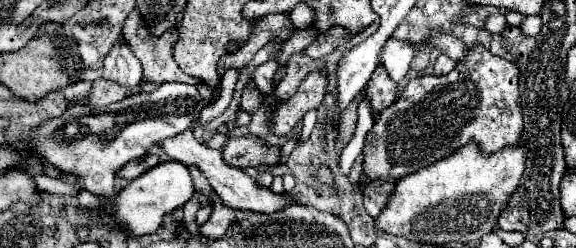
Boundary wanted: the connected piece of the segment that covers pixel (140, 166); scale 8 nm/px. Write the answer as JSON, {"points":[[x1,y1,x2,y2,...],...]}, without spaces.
{"points":[[150,153,150,155,144,155,142,159,134,159,134,161,126,163,126,165,118,171,118,175,120,175,120,177,126,177,128,181,132,181,134,177,146,173,150,167,154,167,154,165,158,165,158,163,160,163,158,155,152,155,152,153]]}

